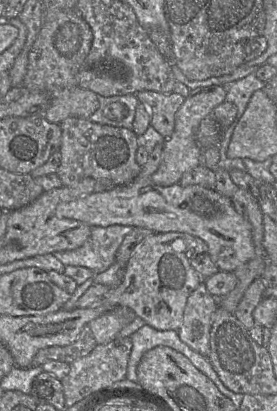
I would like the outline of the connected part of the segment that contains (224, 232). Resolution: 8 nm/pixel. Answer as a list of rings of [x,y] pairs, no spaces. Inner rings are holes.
[[[164,141],[155,145],[133,181],[60,203],[55,209],[55,215],[58,218],[78,220],[90,227],[124,225],[147,228],[154,233],[188,233],[207,244],[208,254],[219,270],[233,272],[255,256],[250,223],[235,210],[231,199],[215,189],[200,185],[182,186],[180,183],[166,187],[154,184],[151,176],[160,165]]]

